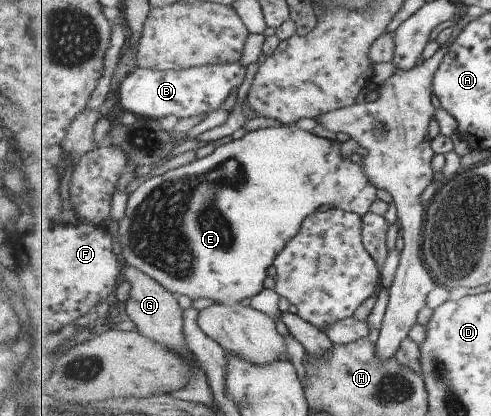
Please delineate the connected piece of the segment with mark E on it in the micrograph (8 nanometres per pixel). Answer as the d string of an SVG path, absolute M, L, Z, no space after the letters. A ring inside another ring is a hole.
M280 124L278 127L269 127L251 131L240 139L233 139L228 143L218 146L210 155L196 159L188 165L169 169L167 172L149 177L129 194L124 212L124 217L119 222L119 240L122 247L122 256L125 262L132 267L142 270L146 275L154 278L169 292L185 294L191 300L199 298L211 298L217 303L238 303L257 296L265 288L267 270L274 266L275 259L287 246L294 236L302 230L302 224L308 217L324 204L333 204L333 208L343 209L365 216L377 200L377 188L373 186L371 179L365 174L361 162L354 156L345 158L341 154L341 146L338 141L330 140L310 134L297 126Z

